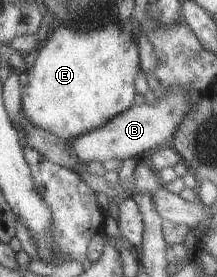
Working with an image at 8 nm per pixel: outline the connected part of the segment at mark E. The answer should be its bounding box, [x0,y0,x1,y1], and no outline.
[20,19,140,142]

